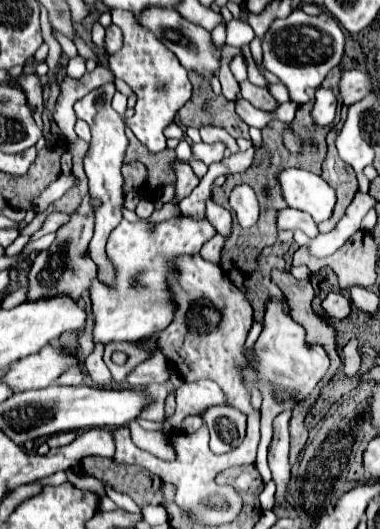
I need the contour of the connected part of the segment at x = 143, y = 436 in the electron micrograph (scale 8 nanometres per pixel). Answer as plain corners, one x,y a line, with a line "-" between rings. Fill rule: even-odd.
131,421
129,429
131,429
133,443
137,443
137,447
147,449
153,455
159,455
163,459
171,459
173,457
171,451
163,451
163,449
171,449
169,441
167,441
167,437
163,433
159,433
159,431
147,431
137,421

